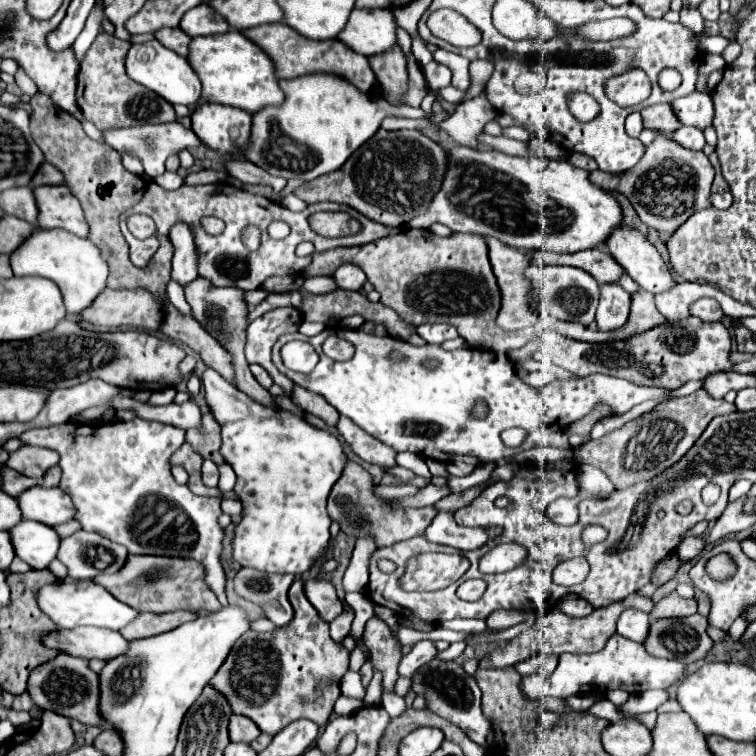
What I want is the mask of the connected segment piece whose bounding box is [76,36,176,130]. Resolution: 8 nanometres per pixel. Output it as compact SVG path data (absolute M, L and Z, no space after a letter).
M98 36L80 62L78 72L78 106L86 120L96 128L126 128L138 124L158 124L176 120L174 108L170 102L160 98L156 92L132 82L126 76L124 58L130 48L130 42L118 40L116 36Z

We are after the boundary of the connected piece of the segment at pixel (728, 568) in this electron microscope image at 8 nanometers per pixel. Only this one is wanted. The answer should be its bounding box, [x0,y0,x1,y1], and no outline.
[706,554,736,580]

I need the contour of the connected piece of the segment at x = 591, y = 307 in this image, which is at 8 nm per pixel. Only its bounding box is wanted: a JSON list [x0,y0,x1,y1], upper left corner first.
[528,266,598,326]

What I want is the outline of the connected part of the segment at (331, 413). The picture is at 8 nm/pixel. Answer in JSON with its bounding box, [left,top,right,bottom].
[294,386,340,426]

